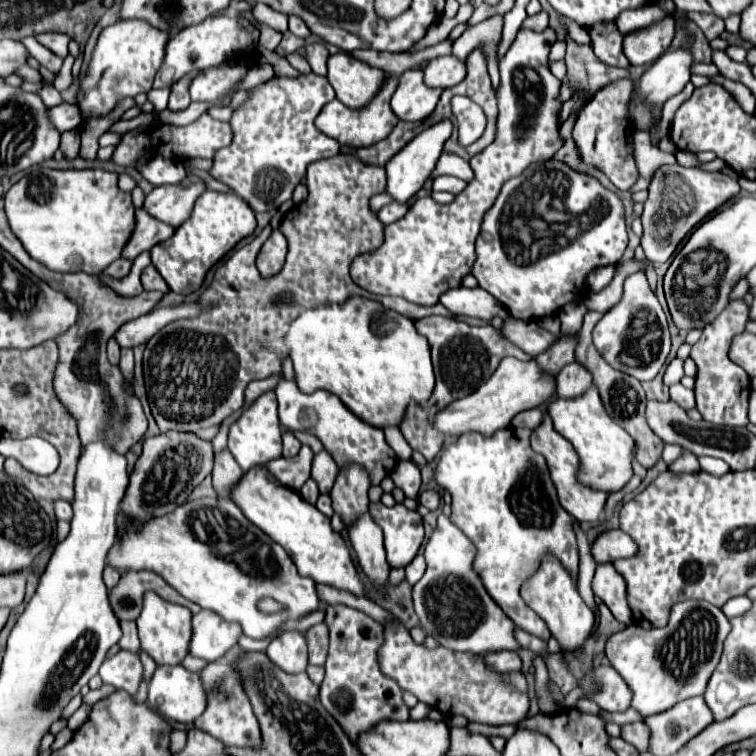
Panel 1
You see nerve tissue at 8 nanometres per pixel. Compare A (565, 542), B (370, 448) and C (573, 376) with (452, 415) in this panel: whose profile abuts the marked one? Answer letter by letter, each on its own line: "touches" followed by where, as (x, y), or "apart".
A: touches (481, 432)
B: apart
C: touches (556, 385)

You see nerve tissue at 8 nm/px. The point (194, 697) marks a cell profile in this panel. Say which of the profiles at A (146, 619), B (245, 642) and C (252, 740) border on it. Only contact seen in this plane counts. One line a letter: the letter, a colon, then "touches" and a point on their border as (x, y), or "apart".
A: touches (169, 665)
B: apart
C: touches (207, 698)

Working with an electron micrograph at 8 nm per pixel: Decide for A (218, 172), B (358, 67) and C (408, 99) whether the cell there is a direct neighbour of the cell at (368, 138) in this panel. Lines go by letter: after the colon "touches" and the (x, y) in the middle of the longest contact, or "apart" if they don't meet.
A: touches (319, 129)
B: touches (366, 103)
C: touches (390, 100)

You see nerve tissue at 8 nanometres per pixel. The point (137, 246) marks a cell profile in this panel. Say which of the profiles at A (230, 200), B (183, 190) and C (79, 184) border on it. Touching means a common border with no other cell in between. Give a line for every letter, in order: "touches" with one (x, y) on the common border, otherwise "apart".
A: touches (163, 240)
B: touches (157, 218)
C: touches (131, 234)

